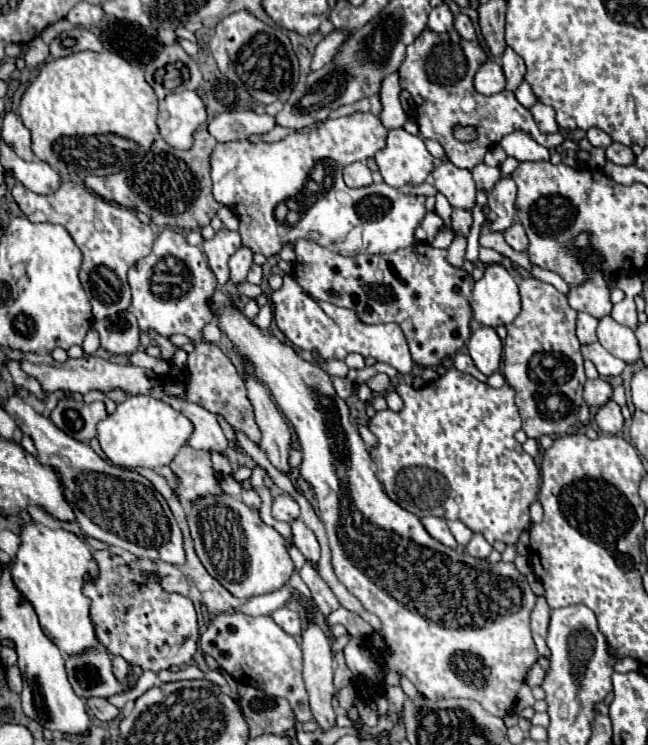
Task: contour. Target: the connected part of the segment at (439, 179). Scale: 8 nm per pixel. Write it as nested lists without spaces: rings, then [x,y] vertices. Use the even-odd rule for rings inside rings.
[[[450,161],[440,163],[432,171],[432,185],[450,201],[456,209],[472,211],[476,205],[476,183],[472,173],[466,169],[454,167]]]

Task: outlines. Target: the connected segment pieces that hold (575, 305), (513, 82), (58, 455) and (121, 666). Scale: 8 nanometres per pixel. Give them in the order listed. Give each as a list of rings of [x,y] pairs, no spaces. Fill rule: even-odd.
[[[590,273],[590,281],[586,281],[586,285],[576,285],[570,289],[568,305],[576,311],[586,311],[600,319],[612,309],[610,291],[612,285],[606,285],[604,273]]]
[[[506,47],[504,53],[500,55],[500,65],[504,69],[504,75],[506,75],[506,89],[508,91],[516,91],[516,87],[522,83],[524,79],[524,73],[526,73],[526,67],[524,67],[524,61],[520,55],[514,53],[514,49]]]
[[[20,395],[6,397],[2,401],[2,407],[16,421],[16,425],[32,437],[38,449],[38,459],[44,465],[50,465],[58,473],[62,473],[66,499],[76,513],[78,525],[88,537],[108,541],[108,533],[112,533],[132,545],[154,549],[154,561],[164,561],[172,565],[186,563],[180,527],[162,495],[152,487],[146,477],[132,469],[122,469],[106,463],[92,451],[88,443],[68,437],[50,419],[36,413]]]
[[[114,655],[114,657],[112,657],[112,665],[114,665],[114,675],[116,675],[120,681],[126,681],[126,675],[128,675],[128,663],[124,661],[124,657]]]

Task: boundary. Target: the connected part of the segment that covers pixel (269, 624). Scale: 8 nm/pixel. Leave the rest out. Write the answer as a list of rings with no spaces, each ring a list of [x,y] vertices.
[[[220,613],[200,635],[200,649],[212,655],[220,667],[232,675],[234,681],[254,685],[254,689],[260,689],[272,697],[284,697],[294,709],[296,721],[308,723],[314,719],[302,681],[302,649],[292,635],[272,621],[272,617]]]

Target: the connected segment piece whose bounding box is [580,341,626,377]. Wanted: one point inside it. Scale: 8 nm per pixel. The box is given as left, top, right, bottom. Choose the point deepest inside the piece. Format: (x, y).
(608, 366)

